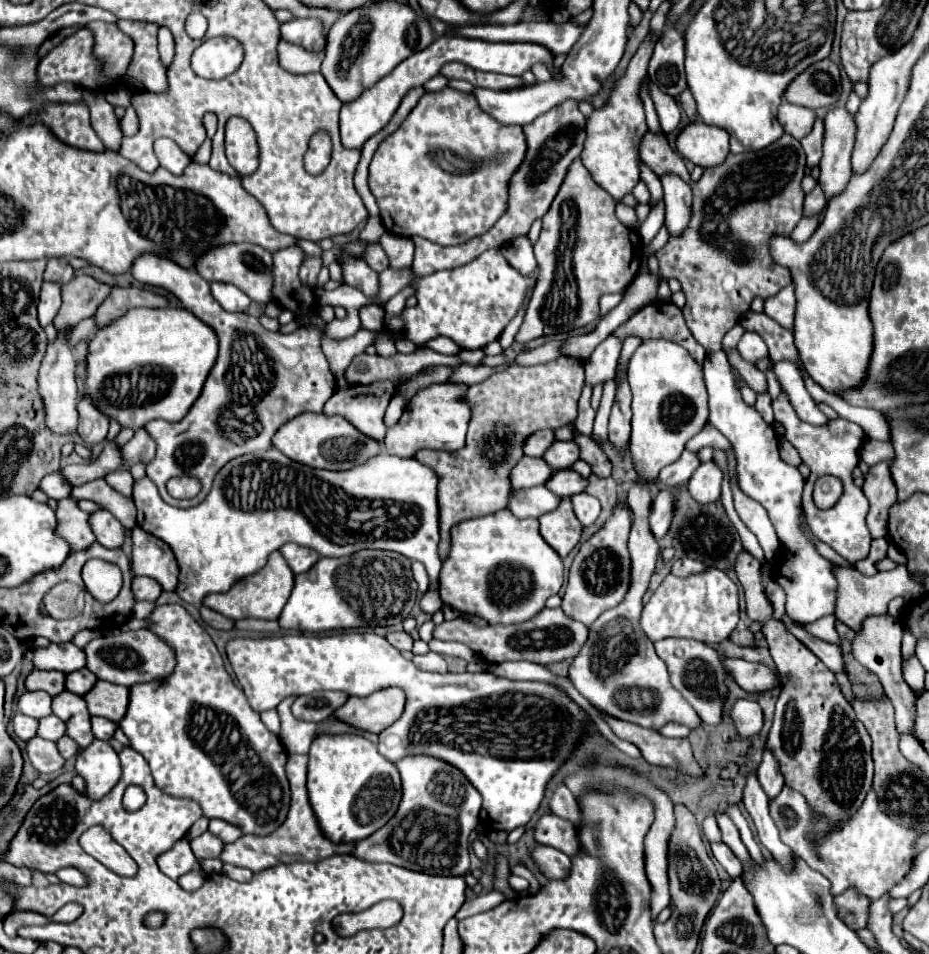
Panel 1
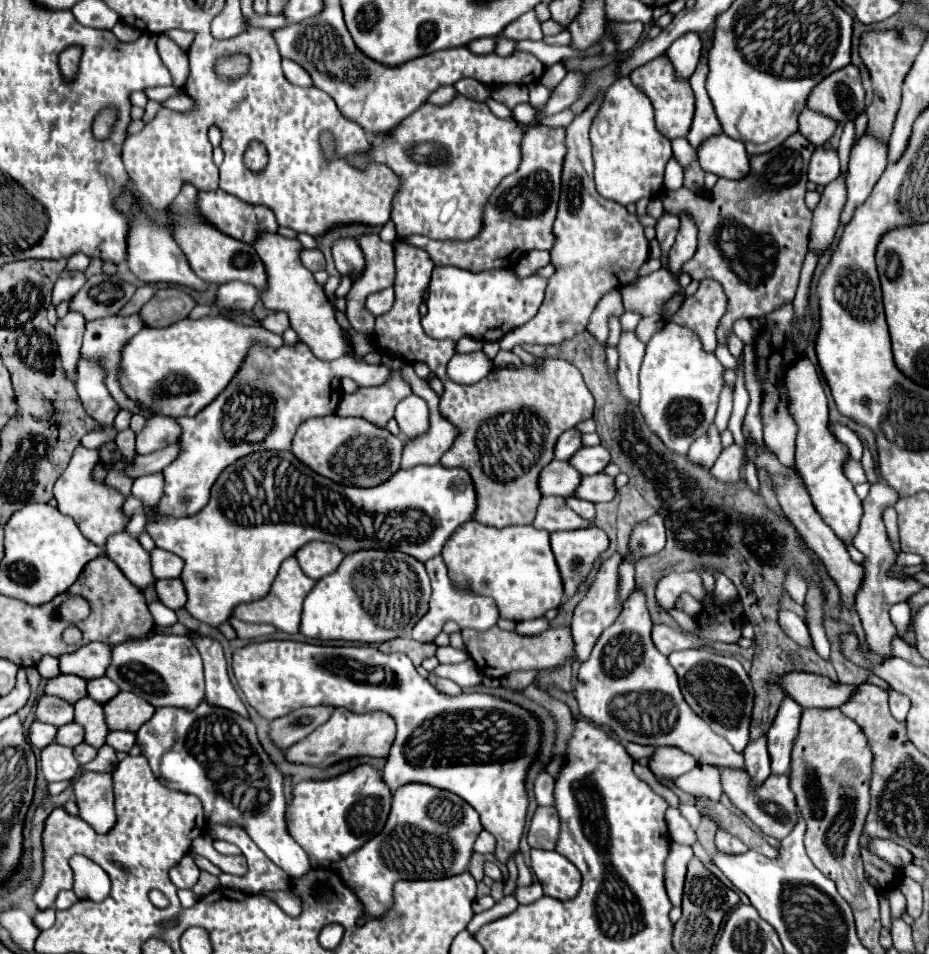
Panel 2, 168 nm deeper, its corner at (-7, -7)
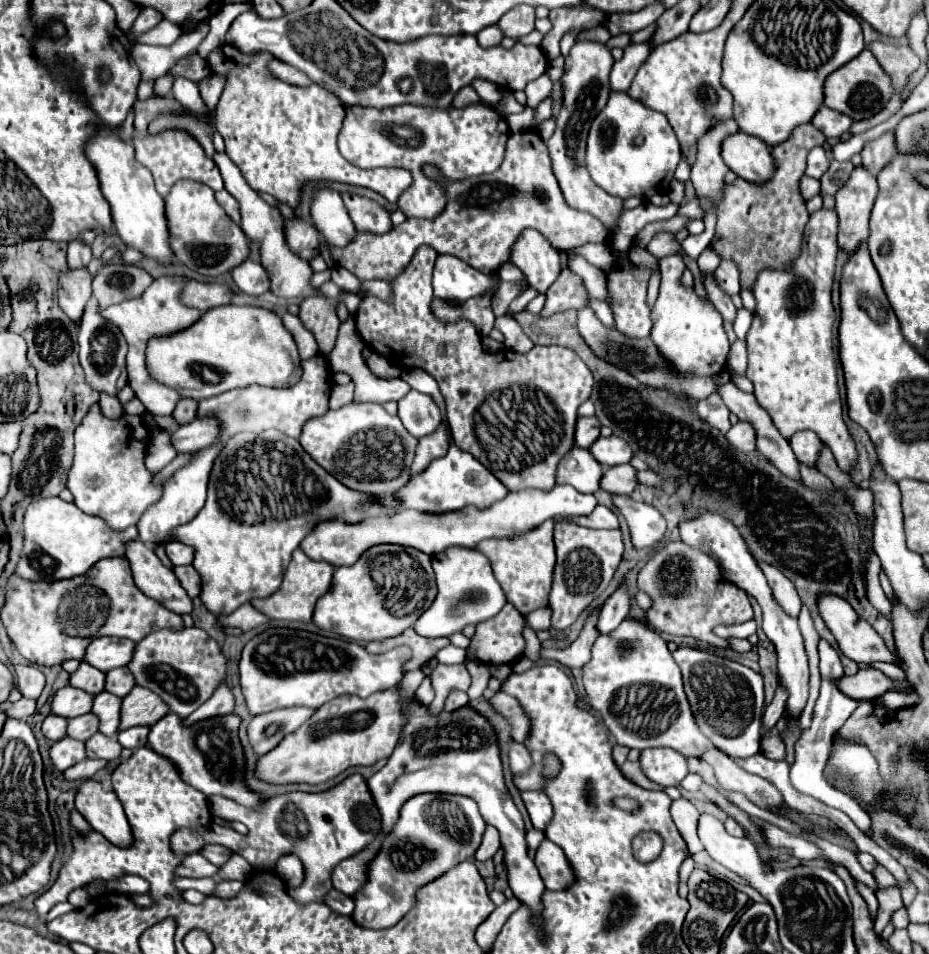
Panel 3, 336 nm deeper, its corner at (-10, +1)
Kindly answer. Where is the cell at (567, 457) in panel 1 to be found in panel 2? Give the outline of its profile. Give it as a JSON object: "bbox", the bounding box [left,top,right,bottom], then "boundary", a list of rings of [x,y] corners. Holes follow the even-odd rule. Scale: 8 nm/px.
{"bbox":[570,446,610,474],"boundary":[[[594,446],[594,448],[580,448],[570,464],[580,472],[580,474],[598,474],[602,472],[608,464],[610,464],[610,452],[602,446]]]}

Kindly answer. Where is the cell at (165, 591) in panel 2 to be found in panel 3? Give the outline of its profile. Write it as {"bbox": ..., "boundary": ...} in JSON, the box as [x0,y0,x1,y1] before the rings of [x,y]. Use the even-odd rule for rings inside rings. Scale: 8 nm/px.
{"bbox":[173,566,201,598],"boundary":[[[177,566],[173,572],[175,572],[177,580],[181,582],[181,586],[187,590],[189,598],[199,596],[199,592],[201,592],[201,578],[195,572],[193,566]]]}

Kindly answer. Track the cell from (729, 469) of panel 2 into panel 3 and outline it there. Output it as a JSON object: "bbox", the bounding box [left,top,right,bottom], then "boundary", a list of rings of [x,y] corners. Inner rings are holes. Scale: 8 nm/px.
{"bbox":[725,422,755,454],"boundary":[[[737,422],[735,426],[731,426],[731,430],[725,434],[727,442],[743,452],[743,454],[749,454],[755,450],[755,436],[753,436],[753,428],[749,428],[749,424],[745,422]]]}

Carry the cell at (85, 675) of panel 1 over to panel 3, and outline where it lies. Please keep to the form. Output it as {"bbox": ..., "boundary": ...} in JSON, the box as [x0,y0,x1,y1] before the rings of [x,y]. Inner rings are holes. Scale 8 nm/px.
{"bbox":[105,668,133,696],"boundary":[[[113,668],[105,674],[105,690],[115,696],[127,696],[133,686],[133,676],[129,676],[127,668]]]}

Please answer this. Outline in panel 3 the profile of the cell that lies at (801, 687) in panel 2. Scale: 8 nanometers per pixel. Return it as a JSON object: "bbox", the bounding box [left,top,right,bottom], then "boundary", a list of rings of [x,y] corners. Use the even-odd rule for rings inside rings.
{"bbox":[837,668,905,700],"boundary":[[[877,668],[859,670],[853,676],[841,676],[837,680],[837,688],[853,700],[871,700],[873,696],[881,696],[881,694],[885,694],[889,690],[897,690],[901,686],[905,686],[905,684],[891,682]]]}

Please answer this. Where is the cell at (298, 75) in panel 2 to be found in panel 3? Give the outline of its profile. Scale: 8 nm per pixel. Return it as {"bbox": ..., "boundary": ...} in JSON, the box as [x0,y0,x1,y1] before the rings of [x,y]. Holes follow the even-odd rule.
{"bbox":[271,60,313,86],"boundary":[[[273,60],[271,62],[271,72],[277,74],[277,78],[283,78],[287,84],[297,84],[297,86],[307,86],[307,84],[313,84],[305,72],[297,70],[295,66],[283,62],[283,60]]]}

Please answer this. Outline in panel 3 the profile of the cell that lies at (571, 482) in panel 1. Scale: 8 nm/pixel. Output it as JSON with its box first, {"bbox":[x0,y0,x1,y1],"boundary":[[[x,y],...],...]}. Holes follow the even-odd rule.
{"bbox":[599,464,637,496],"boundary":[[[631,464],[611,466],[603,472],[603,478],[601,478],[599,486],[601,486],[601,490],[605,490],[609,494],[629,496],[633,492],[633,488],[637,486],[635,468],[631,468]]]}

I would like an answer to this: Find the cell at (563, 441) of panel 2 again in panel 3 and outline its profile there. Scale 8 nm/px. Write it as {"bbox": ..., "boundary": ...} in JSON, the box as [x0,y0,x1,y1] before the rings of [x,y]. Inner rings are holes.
{"bbox":[575,418,599,448],"boundary":[[[577,418],[575,424],[575,446],[589,448],[599,438],[599,420],[597,418]]]}

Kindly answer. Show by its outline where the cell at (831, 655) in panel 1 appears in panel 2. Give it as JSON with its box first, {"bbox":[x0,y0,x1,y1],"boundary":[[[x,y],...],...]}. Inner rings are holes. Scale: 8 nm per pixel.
{"bbox":[778,610,812,646],"boundary":[[[778,610],[778,624],[800,646],[812,646],[810,632],[808,632],[804,620],[798,614],[794,614],[792,610]]]}

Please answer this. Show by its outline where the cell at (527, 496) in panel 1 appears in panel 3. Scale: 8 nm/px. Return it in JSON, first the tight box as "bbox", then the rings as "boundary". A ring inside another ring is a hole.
{"bbox":[569,506,619,528],"boundary":[[[597,506],[589,516],[575,516],[575,518],[569,518],[569,520],[573,524],[589,526],[589,528],[619,528],[617,516],[605,506]]]}

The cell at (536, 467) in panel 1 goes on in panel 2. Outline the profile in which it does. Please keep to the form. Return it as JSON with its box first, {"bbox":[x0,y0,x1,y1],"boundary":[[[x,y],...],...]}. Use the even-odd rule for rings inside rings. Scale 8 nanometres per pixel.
{"bbox":[540,460,582,496],"boundary":[[[552,460],[540,474],[540,492],[542,496],[574,496],[582,474],[570,466],[570,462]]]}

